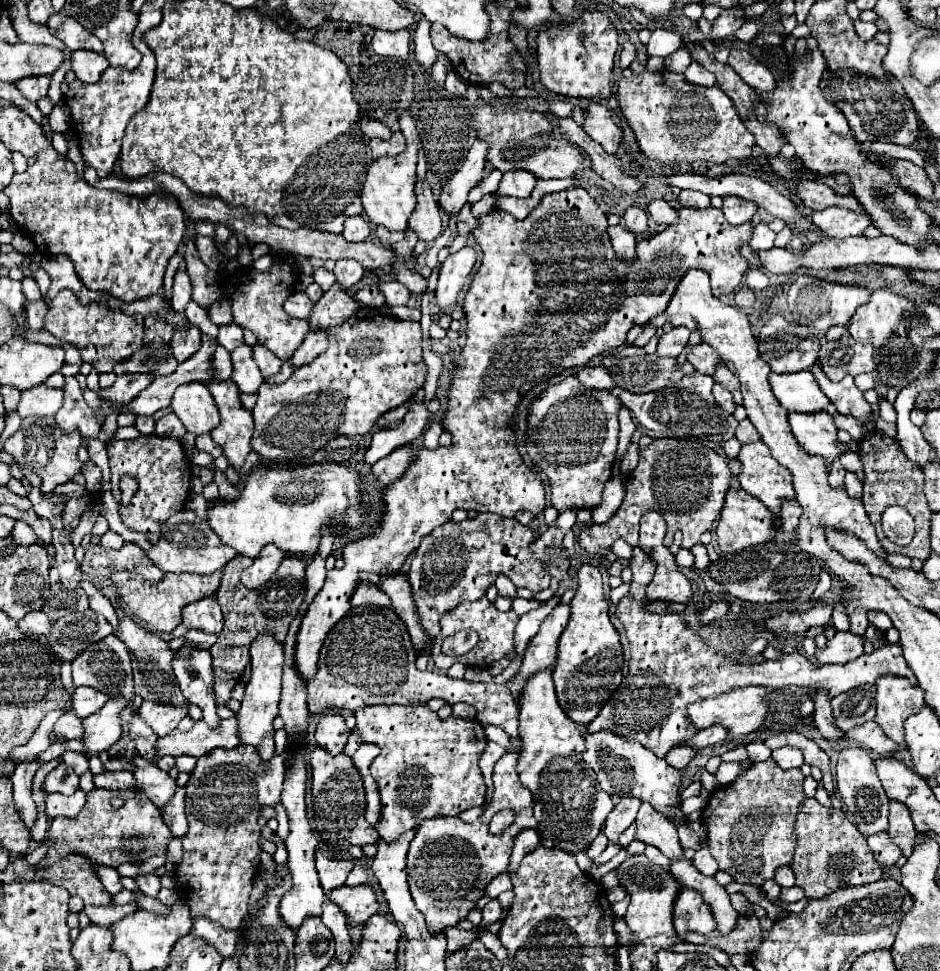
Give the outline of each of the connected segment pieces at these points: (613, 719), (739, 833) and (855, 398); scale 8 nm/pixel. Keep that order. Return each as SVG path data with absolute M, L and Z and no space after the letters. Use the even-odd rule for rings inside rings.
M633 547L629 567L633 571L631 591L617 605L617 615L625 625L631 643L629 677L623 679L623 685L617 689L619 693L613 693L605 707L599 711L599 715L589 723L589 731L611 729L625 737L635 737L655 755L665 757L671 747L691 739L697 733L697 729L689 723L685 715L687 705L709 697L719 697L727 691L733 691L735 687L763 685L783 689L797 685L811 687L815 691L823 689L827 695L835 697L857 685L873 685L881 675L889 673L907 677L913 685L917 685L913 671L909 671L901 655L899 643L887 643L885 647L875 649L871 655L861 655L845 665L819 665L809 661L801 653L789 653L779 661L763 661L757 665L739 665L727 661L717 649L713 649L713 645L707 643L707 639L703 639L699 633L691 633L681 615L653 615L641 609L647 601L645 587L649 585L649 579L653 579L653 561L649 559L649 555L645 555L639 547Z
M767 759L761 763L753 763L747 773L735 779L735 783L713 791L701 813L701 823L707 827L707 845L721 871L727 871L737 883L761 887L767 879L773 879L777 867L791 865L795 847L797 805L801 803L801 799L805 799L803 779L805 777L801 769L783 771L777 767L777 763L773 763L773 759Z
M813 363L809 367L809 371L815 375L821 391L831 399L831 403L835 405L835 409L839 413L845 415L855 415L857 419L861 419L863 423L867 423L867 417L871 413L871 405L865 401L863 393L859 391L859 387L855 385L854 377L846 375L841 383L833 383L827 379L827 375L823 373L823 369L819 367L819 363Z

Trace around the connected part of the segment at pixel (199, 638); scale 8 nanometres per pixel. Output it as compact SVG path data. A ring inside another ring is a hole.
M191 629L189 630L185 635L184 638L188 642L195 642L195 643L208 643L210 645L213 645L217 641L217 635L216 634L209 634L202 632L197 629Z

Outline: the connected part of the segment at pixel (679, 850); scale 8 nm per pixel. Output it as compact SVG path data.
M641 803L637 813L637 833L635 839L657 847L671 861L683 857L683 847L677 837L675 825L661 813L657 813L649 803Z

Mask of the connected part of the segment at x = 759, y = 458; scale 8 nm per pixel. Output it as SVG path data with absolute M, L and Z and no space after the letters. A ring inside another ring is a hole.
M755 441L755 443L745 443L739 451L739 461L743 463L743 471L739 475L739 483L741 487L751 493L753 497L757 497L759 501L763 501L775 517L779 517L779 505L781 499L795 499L793 497L793 475L789 475L789 471L785 471L785 467L781 467L769 453L769 449L765 447L763 441Z

